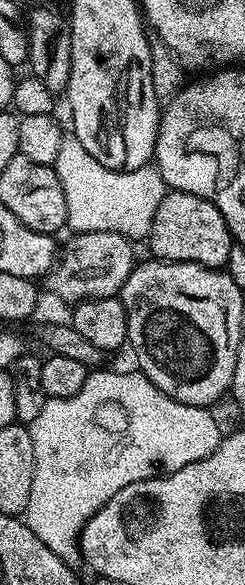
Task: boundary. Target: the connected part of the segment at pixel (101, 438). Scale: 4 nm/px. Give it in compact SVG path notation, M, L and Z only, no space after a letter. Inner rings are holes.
M96 369L89 373L86 385L82 385L74 397L45 398L42 413L38 413L28 427L34 441L34 485L30 485L26 522L38 541L42 541L50 553L58 553L62 562L73 569L82 563L80 532L114 493L126 489L126 485L158 479L194 461L202 461L202 457L214 453L222 438L222 430L209 408L186 405L170 398L139 370L108 370Z

